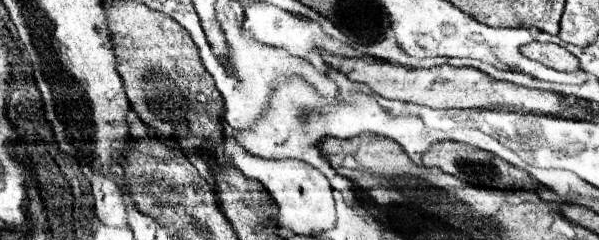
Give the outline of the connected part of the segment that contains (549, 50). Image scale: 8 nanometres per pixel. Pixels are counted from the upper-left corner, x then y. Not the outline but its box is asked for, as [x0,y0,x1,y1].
[521,41,579,71]

